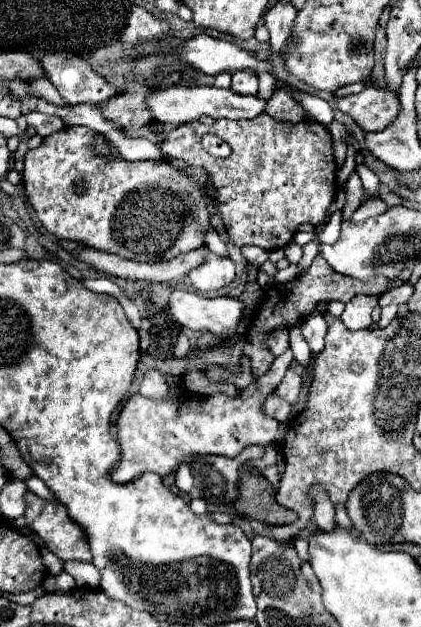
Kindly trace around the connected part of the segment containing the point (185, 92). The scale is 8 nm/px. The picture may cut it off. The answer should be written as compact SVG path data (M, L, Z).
M174 85L164 91L152 93L146 99L150 111L154 113L154 119L160 123L190 123L198 121L202 115L210 115L214 119L254 119L256 115L262 115L266 111L266 99L258 95L240 95L232 89L218 89L218 87L182 87Z

